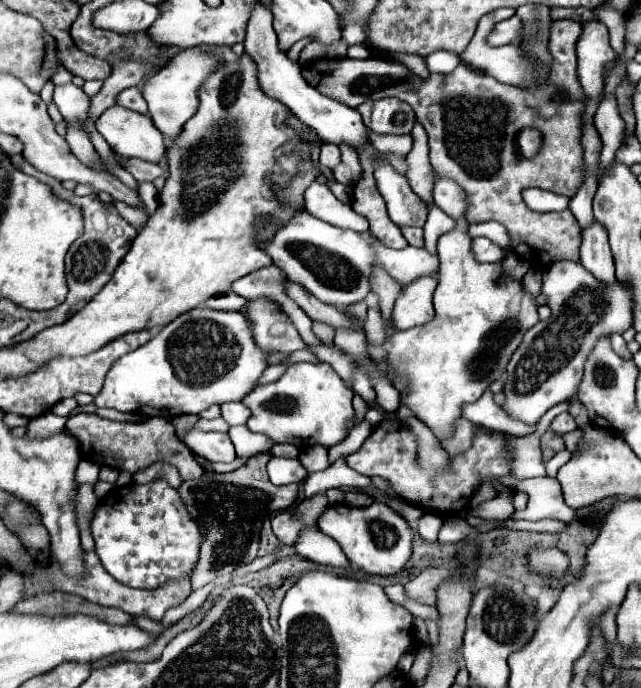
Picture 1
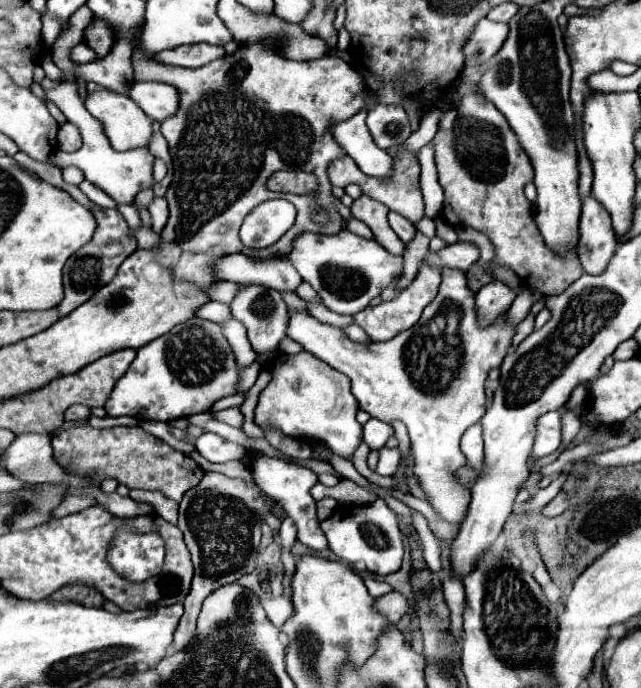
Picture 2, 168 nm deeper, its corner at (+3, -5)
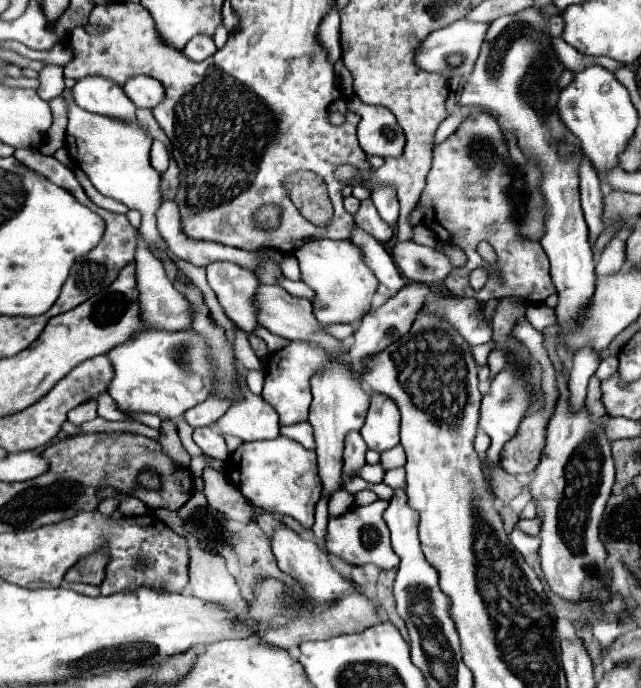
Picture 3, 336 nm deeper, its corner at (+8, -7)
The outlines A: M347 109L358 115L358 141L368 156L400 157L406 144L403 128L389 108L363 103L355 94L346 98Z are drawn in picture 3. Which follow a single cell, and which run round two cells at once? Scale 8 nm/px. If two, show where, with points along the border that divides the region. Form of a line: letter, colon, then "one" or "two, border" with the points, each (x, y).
A: one

